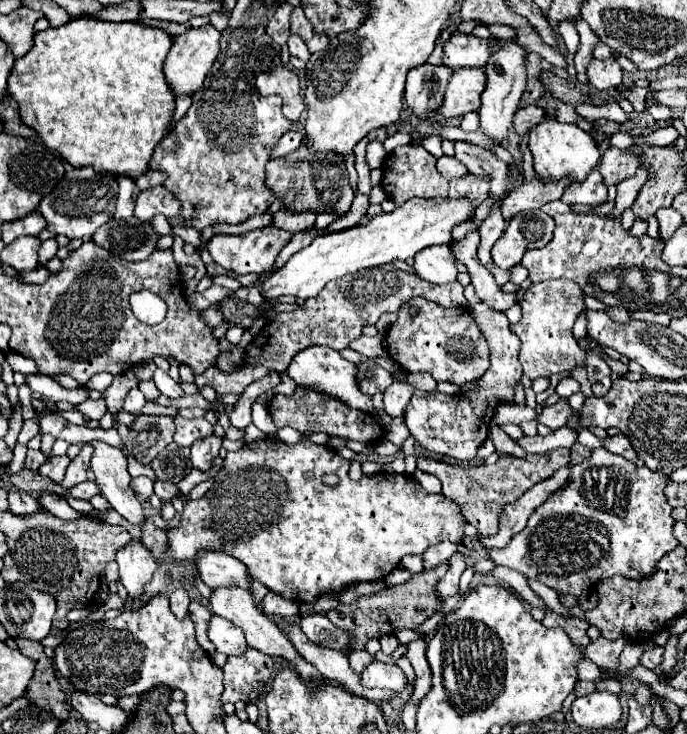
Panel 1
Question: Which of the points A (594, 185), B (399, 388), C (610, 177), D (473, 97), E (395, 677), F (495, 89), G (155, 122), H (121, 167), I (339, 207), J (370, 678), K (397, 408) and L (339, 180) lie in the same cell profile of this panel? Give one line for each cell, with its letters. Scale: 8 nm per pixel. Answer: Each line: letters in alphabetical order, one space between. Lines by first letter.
A
B K
C
D
E J
F
G H
I L

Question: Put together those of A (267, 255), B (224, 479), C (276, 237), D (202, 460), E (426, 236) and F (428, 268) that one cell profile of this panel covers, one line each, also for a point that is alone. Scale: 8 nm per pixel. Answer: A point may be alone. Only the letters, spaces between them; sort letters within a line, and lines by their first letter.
A C
B
D
E
F

